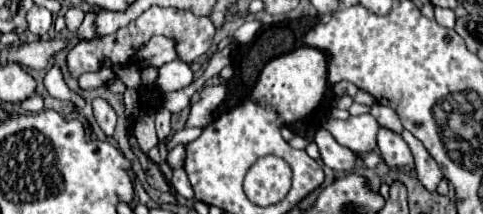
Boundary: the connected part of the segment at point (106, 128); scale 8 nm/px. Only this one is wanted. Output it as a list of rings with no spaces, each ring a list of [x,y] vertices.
[[[96,97],[92,101],[92,107],[94,107],[94,119],[96,119],[96,123],[106,133],[106,137],[112,137],[114,127],[116,127],[116,113],[114,113],[112,105],[108,101]]]

